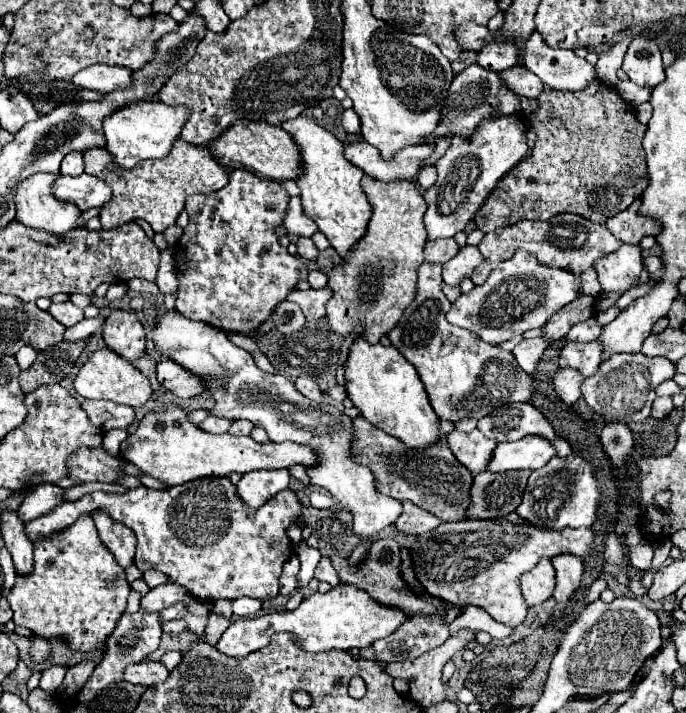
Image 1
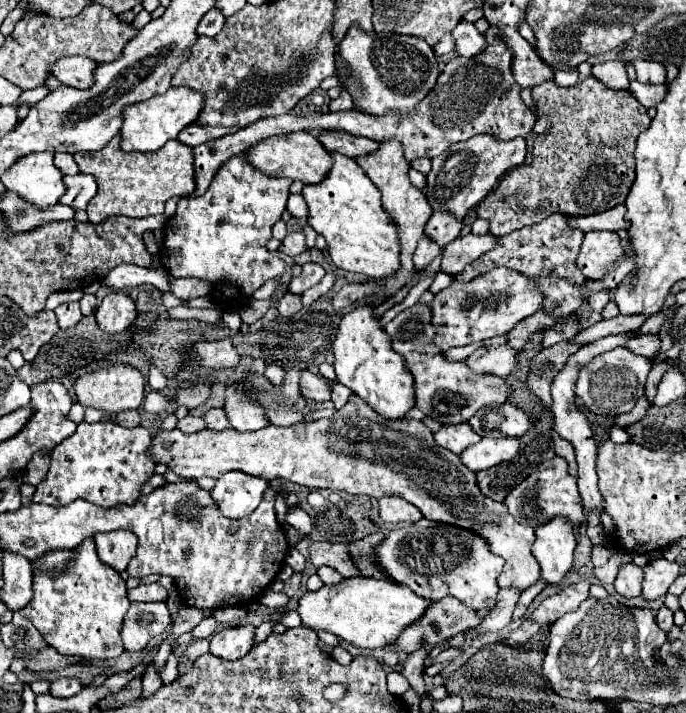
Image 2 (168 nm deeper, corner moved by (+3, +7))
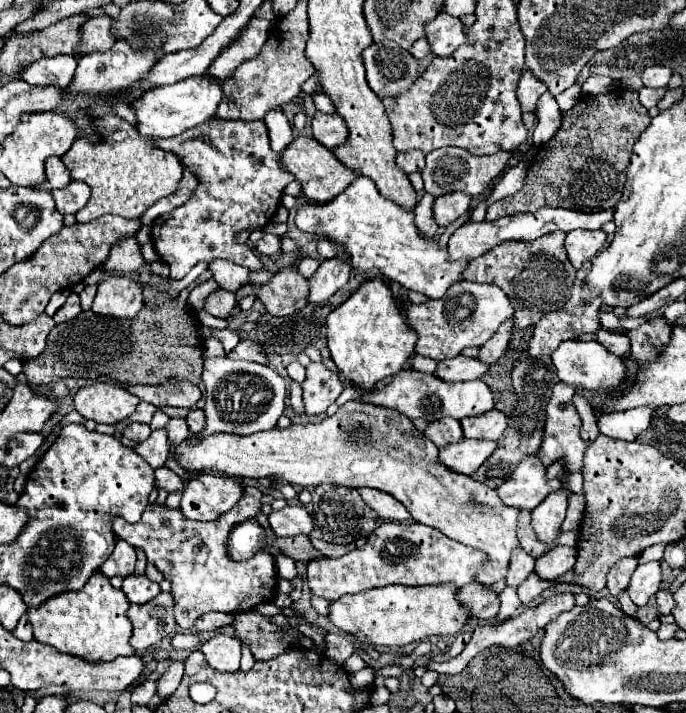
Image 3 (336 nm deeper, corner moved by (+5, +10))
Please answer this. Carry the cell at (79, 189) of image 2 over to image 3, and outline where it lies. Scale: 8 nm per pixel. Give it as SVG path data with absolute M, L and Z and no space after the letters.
M71 180L65 188L53 190L53 200L61 214L75 214L89 202L89 186L79 180Z

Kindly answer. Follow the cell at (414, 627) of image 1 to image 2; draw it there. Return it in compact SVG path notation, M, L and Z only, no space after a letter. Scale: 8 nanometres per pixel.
M443 597L435 601L417 623L403 631L397 639L397 649L413 653L423 643L439 645L457 633L477 627L481 621L483 617L479 617L475 609L467 609L467 605L455 601L455 597Z

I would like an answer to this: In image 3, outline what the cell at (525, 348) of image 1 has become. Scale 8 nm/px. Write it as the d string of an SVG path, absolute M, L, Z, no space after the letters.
M457 356L443 360L435 374L439 378L445 378L447 382L459 382L459 380L479 380L489 372L489 364L481 362L479 358L467 358L467 356Z

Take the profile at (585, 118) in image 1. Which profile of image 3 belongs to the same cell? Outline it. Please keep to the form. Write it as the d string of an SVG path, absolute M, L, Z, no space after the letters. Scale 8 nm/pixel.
M615 88L609 94L581 98L571 110L563 112L561 128L539 148L535 162L527 170L523 188L487 206L487 220L493 222L511 214L537 212L545 206L583 212L615 208L627 180L633 142L649 122L651 116L647 108L641 106L635 90Z

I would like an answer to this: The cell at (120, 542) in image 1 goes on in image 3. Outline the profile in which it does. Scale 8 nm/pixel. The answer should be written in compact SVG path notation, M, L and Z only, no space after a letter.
M117 538L113 554L99 566L99 570L103 574L107 574L109 578L111 576L123 576L125 578L125 576L133 574L133 568L135 568L135 548L121 538Z

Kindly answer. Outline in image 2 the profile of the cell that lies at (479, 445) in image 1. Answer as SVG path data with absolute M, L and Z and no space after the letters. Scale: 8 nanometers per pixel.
M459 423L459 425L443 425L435 433L435 443L439 447L445 447L453 453L461 453L463 449L475 445L481 437L469 427L469 423Z

